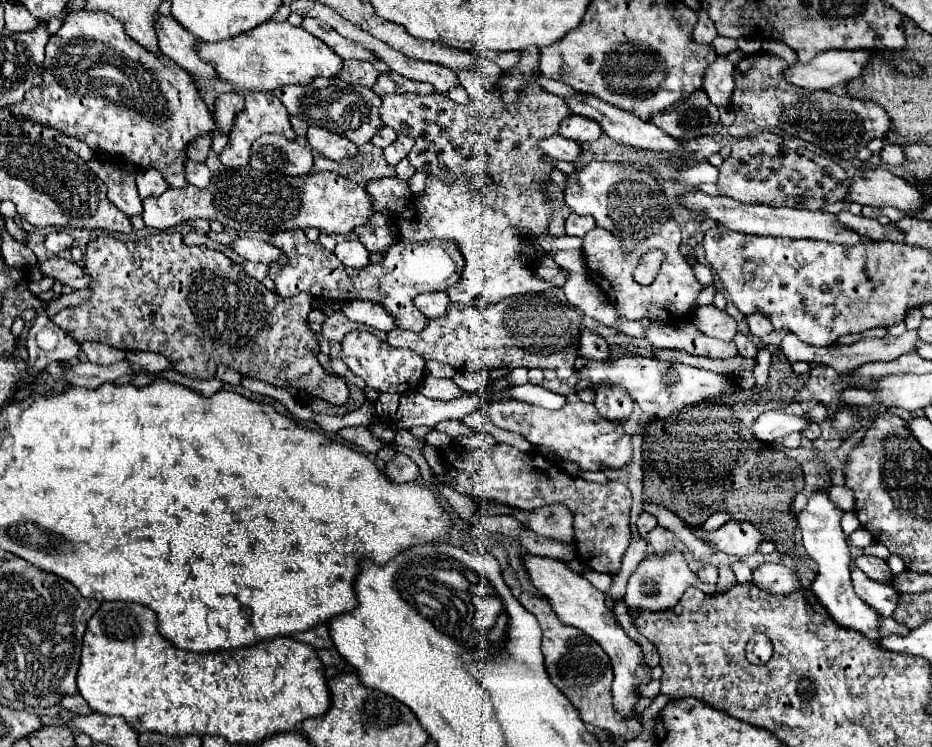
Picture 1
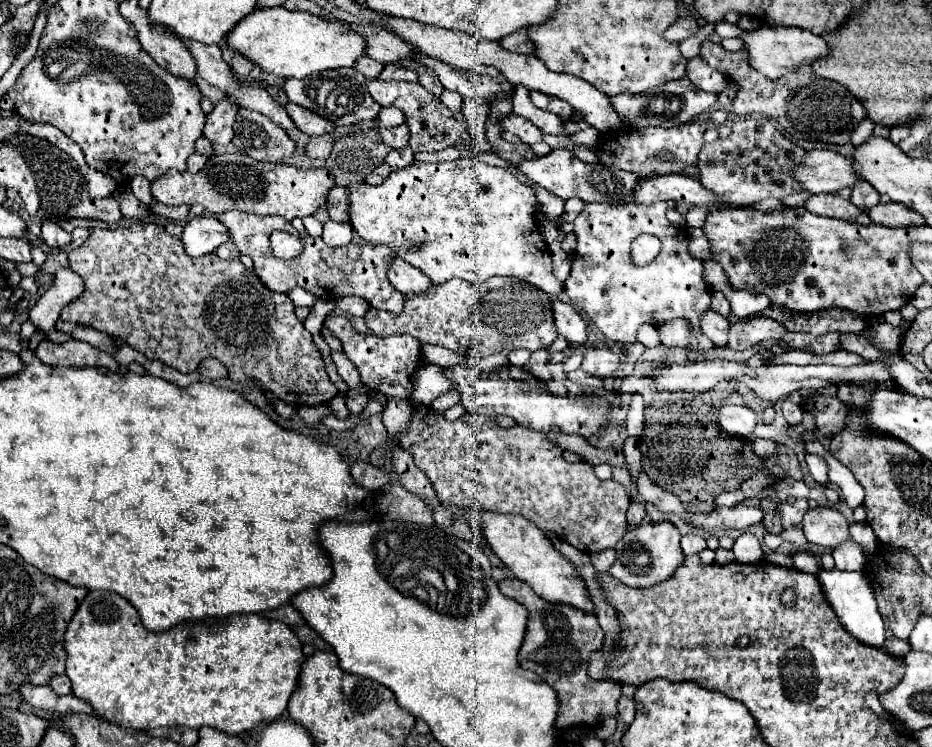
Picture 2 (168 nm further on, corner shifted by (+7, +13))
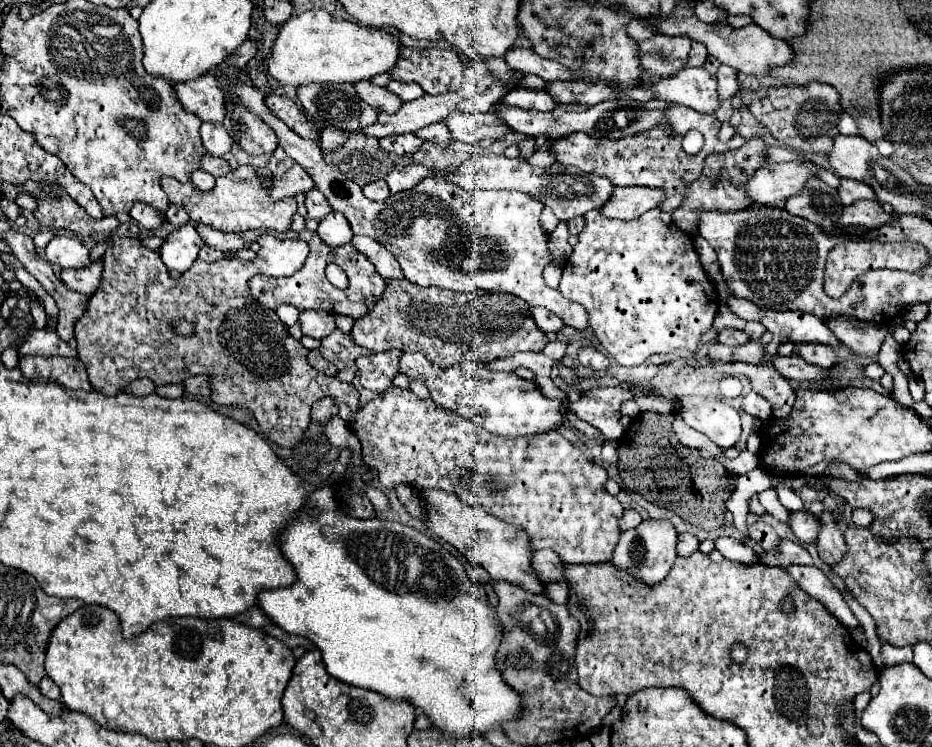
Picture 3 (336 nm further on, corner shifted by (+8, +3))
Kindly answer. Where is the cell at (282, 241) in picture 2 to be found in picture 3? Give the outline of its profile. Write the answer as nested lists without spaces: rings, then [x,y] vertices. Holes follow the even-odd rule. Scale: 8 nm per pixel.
[[[262,234],[258,238],[260,250],[256,260],[218,260],[206,264],[196,260],[180,280],[168,276],[168,268],[160,260],[160,254],[142,246],[138,238],[110,236],[114,242],[112,248],[102,256],[104,274],[100,288],[88,300],[88,310],[82,322],[76,324],[76,342],[78,356],[84,362],[90,382],[94,388],[106,396],[120,394],[122,386],[128,386],[136,378],[150,378],[156,386],[182,384],[186,378],[196,374],[210,376],[210,400],[218,406],[244,408],[252,412],[260,430],[268,440],[278,446],[292,448],[300,442],[302,432],[310,424],[310,406],[330,396],[340,408],[342,420],[350,420],[358,410],[358,390],[352,384],[342,384],[330,376],[318,376],[318,372],[308,364],[308,350],[294,340],[288,332],[288,326],[280,322],[274,310],[266,310],[248,292],[248,280],[256,274],[273,277],[288,277],[300,270],[308,256],[308,246],[298,239],[276,238],[272,234]],[[186,318],[196,324],[196,334],[178,336],[172,330],[172,320]]]

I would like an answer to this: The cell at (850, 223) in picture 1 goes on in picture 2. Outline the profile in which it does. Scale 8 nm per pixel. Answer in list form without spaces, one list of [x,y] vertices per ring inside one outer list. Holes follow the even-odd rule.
[[[819,194],[813,196],[805,202],[805,208],[817,216],[827,216],[827,218],[839,218],[845,222],[855,222],[855,224],[871,224],[871,218],[867,216],[865,210],[859,210],[855,204],[849,200],[843,200],[839,194]]]

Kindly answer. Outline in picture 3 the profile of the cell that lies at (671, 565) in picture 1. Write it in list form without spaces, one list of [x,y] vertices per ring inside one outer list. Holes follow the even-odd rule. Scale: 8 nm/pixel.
[[[644,520],[636,528],[622,532],[614,548],[612,562],[618,568],[628,570],[632,576],[644,580],[646,584],[658,584],[670,572],[674,558],[676,558],[676,530],[672,522],[670,520]]]

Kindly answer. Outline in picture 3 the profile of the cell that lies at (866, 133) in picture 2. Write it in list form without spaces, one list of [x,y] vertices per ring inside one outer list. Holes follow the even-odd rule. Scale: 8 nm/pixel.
[[[842,114],[840,122],[838,122],[838,130],[842,134],[858,134],[858,126],[856,126],[856,122],[848,114]]]

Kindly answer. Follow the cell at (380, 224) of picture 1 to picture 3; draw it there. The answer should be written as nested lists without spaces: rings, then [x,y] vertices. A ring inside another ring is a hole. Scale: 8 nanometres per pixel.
[[[312,188],[312,190],[306,192],[306,200],[304,200],[304,204],[306,204],[308,216],[314,218],[314,220],[322,220],[322,218],[332,210],[330,204],[326,202],[326,198],[322,196],[322,192],[318,192],[316,188]]]

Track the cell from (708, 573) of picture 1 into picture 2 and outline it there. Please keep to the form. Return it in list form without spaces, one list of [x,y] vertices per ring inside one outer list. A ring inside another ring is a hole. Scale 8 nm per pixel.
[[[689,534],[689,536],[683,536],[681,538],[681,548],[683,548],[683,552],[687,556],[701,554],[703,548],[705,548],[705,540],[701,536],[697,536],[697,534]]]

